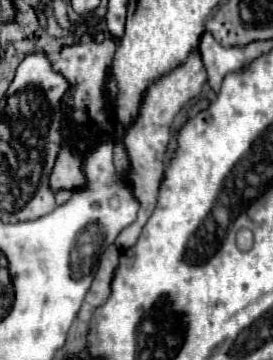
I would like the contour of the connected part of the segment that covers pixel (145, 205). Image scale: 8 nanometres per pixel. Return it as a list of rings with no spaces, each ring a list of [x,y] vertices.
[[[190,53],[186,63],[182,63],[180,67],[176,67],[174,71],[170,71],[168,75],[164,75],[162,79],[158,79],[144,95],[142,99],[142,107],[140,107],[140,115],[138,119],[126,129],[124,135],[124,145],[132,163],[132,169],[128,171],[126,179],[128,185],[134,191],[134,197],[140,201],[140,213],[136,217],[136,221],[126,227],[118,239],[116,239],[116,247],[120,249],[128,249],[136,243],[144,223],[148,221],[148,217],[152,215],[154,207],[156,207],[156,197],[158,197],[158,185],[160,185],[160,177],[162,177],[162,161],[164,161],[164,151],[166,145],[170,141],[170,125],[174,121],[174,117],[178,115],[178,111],[192,99],[196,97],[202,87],[206,83],[206,71],[204,65],[198,57],[198,53]]]

